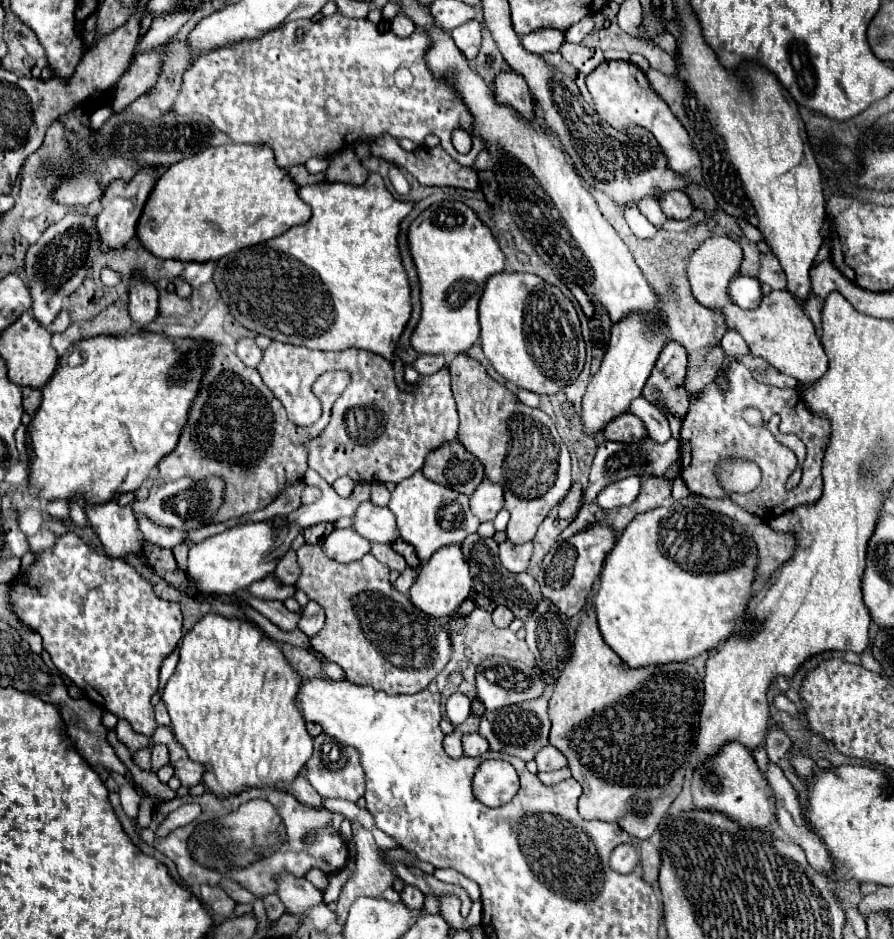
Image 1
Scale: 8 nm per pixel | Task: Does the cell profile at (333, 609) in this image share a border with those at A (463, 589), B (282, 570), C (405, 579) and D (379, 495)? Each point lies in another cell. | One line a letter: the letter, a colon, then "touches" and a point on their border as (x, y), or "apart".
A: touches (422, 611)
B: touches (298, 567)
C: touches (398, 590)
D: apart

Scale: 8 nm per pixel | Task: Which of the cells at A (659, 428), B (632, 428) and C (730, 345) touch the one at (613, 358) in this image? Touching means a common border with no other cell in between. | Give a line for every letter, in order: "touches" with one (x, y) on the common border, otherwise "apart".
A: touches (632, 401)
B: touches (612, 419)
C: apart

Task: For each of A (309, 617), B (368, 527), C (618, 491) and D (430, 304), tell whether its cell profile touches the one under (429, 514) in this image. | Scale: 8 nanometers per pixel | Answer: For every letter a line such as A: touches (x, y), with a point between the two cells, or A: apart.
A: apart
B: touches (395, 521)
C: apart
D: apart

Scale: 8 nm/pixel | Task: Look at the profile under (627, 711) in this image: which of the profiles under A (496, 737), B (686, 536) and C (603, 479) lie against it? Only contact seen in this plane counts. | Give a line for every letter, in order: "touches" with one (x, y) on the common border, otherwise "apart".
A: touches (550, 717)
B: touches (619, 655)
C: apart

